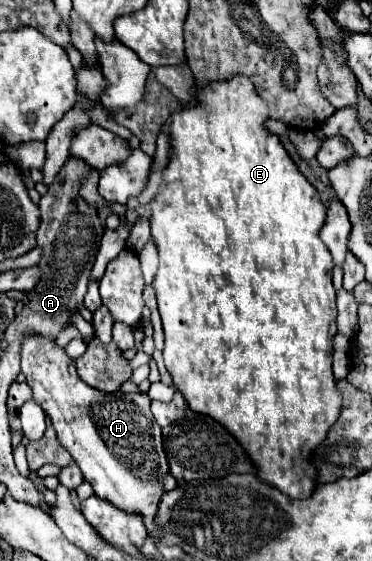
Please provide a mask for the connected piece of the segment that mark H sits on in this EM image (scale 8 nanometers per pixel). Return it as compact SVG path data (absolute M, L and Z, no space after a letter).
M31 335L23 341L21 349L21 373L25 375L29 387L33 389L33 399L43 407L43 411L51 417L51 423L57 431L61 445L71 453L77 465L83 471L85 481L93 485L93 493L101 499L111 501L115 507L125 509L129 513L143 513L145 525L149 531L155 529L153 515L157 513L157 503L163 495L163 475L169 473L167 457L161 441L161 427L155 423L151 415L151 399L143 393L99 393L97 389L83 383L75 371L73 361L65 355L63 349L55 345L55 341Z

